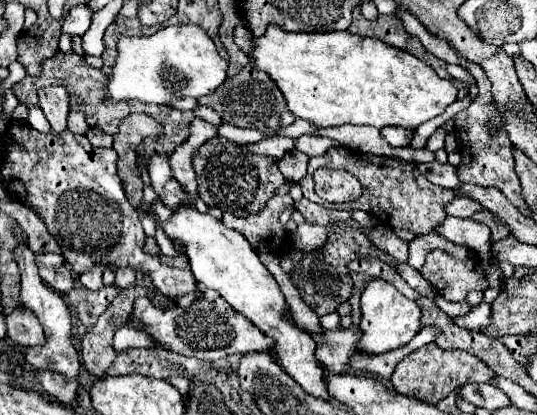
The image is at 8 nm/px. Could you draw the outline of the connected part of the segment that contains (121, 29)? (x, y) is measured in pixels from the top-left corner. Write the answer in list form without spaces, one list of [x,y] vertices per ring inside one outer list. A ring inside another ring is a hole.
[[[117,16],[109,28],[105,30],[105,52],[103,52],[103,64],[105,66],[111,66],[113,64],[113,58],[117,56],[117,38],[119,36],[149,36],[149,34],[155,34],[157,28],[145,28],[141,26],[141,22],[137,18],[123,18],[123,16]]]

